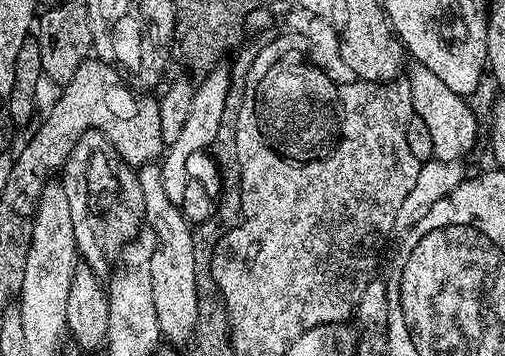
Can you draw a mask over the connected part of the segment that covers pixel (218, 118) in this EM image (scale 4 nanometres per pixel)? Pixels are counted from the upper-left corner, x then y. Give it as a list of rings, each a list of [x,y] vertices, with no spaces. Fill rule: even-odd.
[[[218,68],[209,72],[197,85],[194,100],[190,104],[190,111],[187,114],[185,125],[182,126],[179,138],[168,146],[167,152],[160,162],[162,186],[165,187],[166,196],[170,202],[180,205],[182,196],[186,192],[186,186],[191,180],[188,172],[186,172],[187,159],[195,152],[207,151],[210,147],[213,147],[221,135],[222,131],[220,130],[226,112],[229,84],[229,74],[222,71],[222,68]]]

